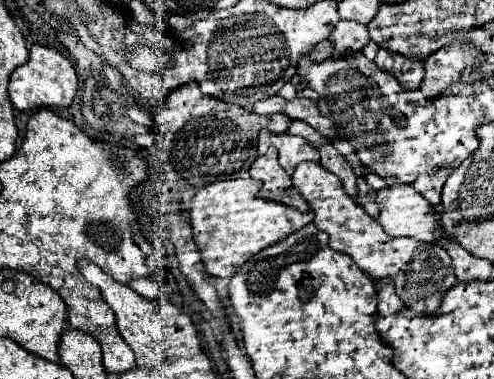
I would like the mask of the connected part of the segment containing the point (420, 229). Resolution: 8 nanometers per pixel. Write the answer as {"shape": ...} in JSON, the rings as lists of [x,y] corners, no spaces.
{"shape":[[[394,179],[390,185],[382,187],[378,191],[378,197],[376,197],[376,205],[380,209],[380,215],[378,215],[378,221],[380,225],[392,235],[392,237],[414,237],[418,241],[426,241],[426,243],[434,243],[438,241],[440,235],[444,235],[444,231],[440,231],[436,219],[432,217],[432,211],[430,209],[430,203],[420,197],[420,193],[416,193],[412,189],[412,185],[404,185],[400,183],[398,179]]]}

